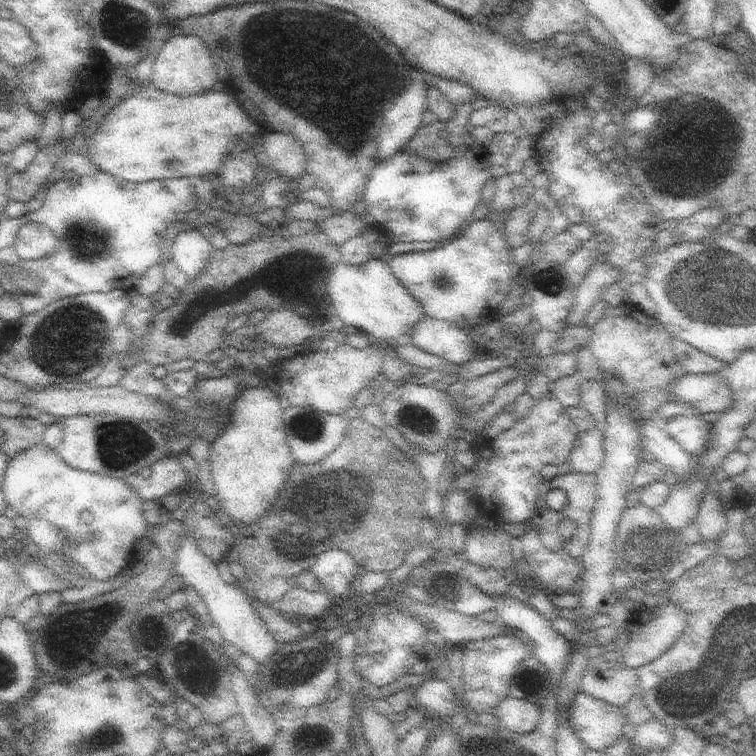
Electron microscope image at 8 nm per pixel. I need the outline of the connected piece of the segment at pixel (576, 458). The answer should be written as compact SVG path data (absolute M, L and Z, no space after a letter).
M593 428L587 432L577 432L575 446L569 454L569 464L573 472L581 474L597 474L605 460L605 438L603 432Z

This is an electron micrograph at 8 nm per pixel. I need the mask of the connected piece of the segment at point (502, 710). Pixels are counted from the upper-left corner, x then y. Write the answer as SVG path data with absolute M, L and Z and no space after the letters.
M507 696L493 716L501 722L501 728L513 734L529 734L535 732L541 722L541 706Z

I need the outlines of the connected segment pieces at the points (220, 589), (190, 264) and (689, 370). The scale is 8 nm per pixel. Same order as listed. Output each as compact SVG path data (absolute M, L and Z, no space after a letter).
M185 534L185 538L181 538L181 546L177 550L177 562L175 562L175 576L181 576L185 586L197 588L199 596L203 596L203 602L207 602L213 626L219 630L225 646L233 654L245 654L253 662L257 662L261 668L271 662L279 644L271 636L267 624L257 614L249 588L245 584L233 584L233 586L225 584L217 574L215 562L211 562L207 556L203 556L197 550L197 544L189 534Z
M189 226L189 230L181 232L175 238L173 246L169 246L167 258L171 258L179 270L183 270L187 278L193 280L205 270L209 258L213 256L213 250L215 248L201 234L201 230L197 226Z
M681 338L673 340L673 356L685 370L685 374L717 374L725 366L717 358L697 350L695 346L683 342Z

